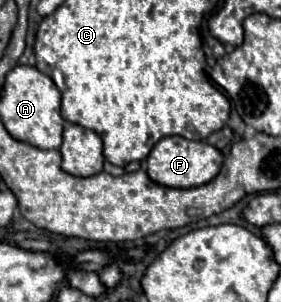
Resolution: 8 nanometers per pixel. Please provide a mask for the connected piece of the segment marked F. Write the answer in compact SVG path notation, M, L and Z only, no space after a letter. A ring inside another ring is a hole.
M163 137L149 153L147 157L147 173L149 177L165 187L177 187L177 189L189 189L197 185L209 183L221 169L223 155L217 147L205 143L205 141L189 141L185 137Z

